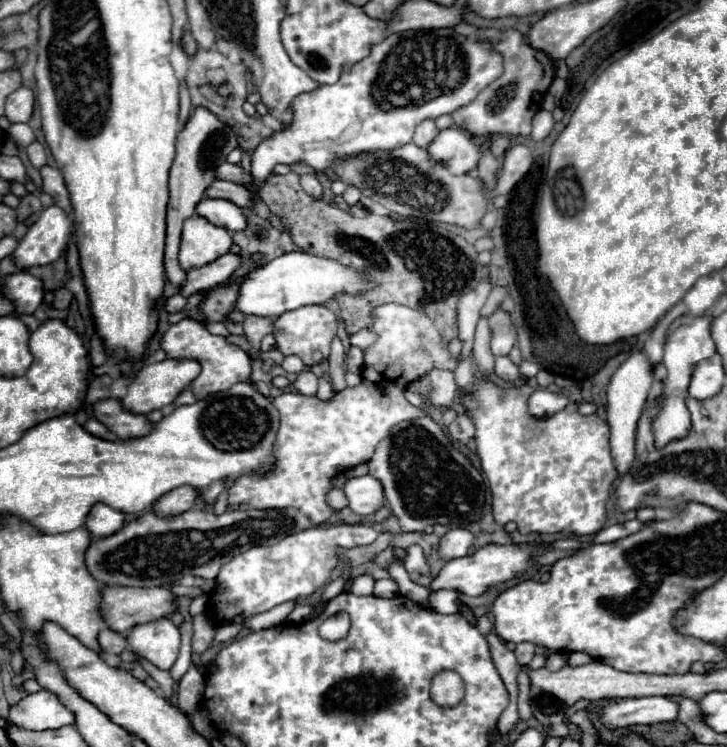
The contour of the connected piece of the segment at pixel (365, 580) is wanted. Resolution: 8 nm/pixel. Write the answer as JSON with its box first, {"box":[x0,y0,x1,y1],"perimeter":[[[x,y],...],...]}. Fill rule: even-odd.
{"box":[351,573,375,595],"perimeter":[[[363,573],[363,575],[353,579],[351,593],[353,595],[371,595],[373,593],[373,585],[375,585],[375,579],[369,573]]]}

